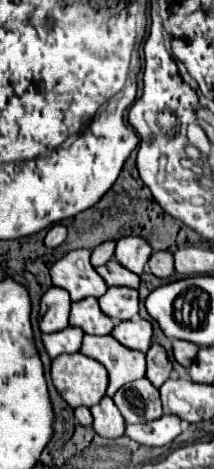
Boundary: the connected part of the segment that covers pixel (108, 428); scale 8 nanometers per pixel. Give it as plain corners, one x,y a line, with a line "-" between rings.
103,397
95,407
91,407
93,413
93,429
107,439
121,437
125,433
125,419
121,417
121,411
117,409
115,401
111,397

